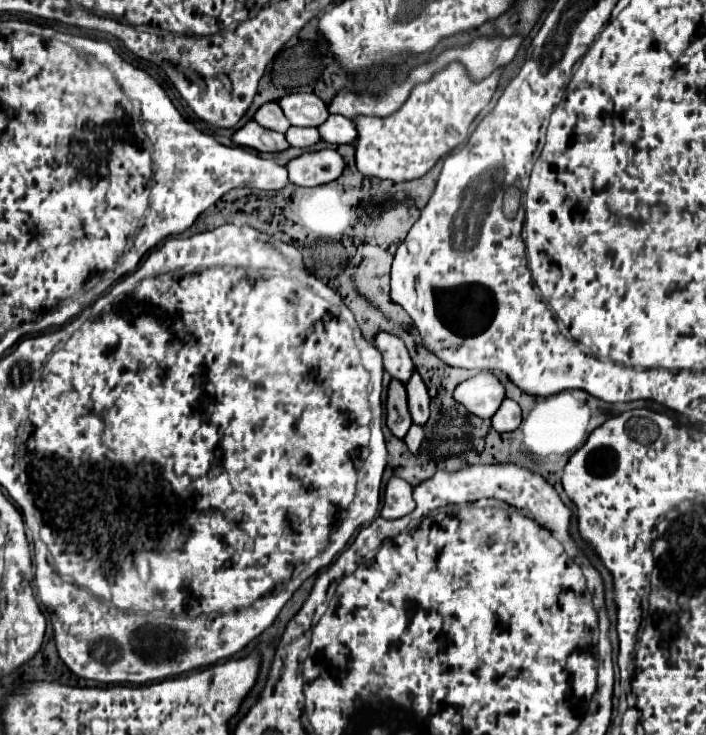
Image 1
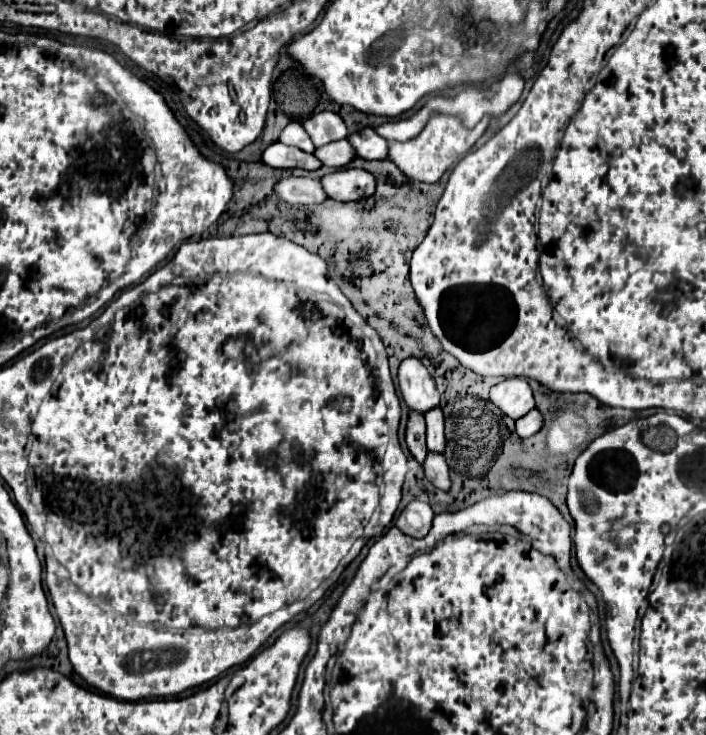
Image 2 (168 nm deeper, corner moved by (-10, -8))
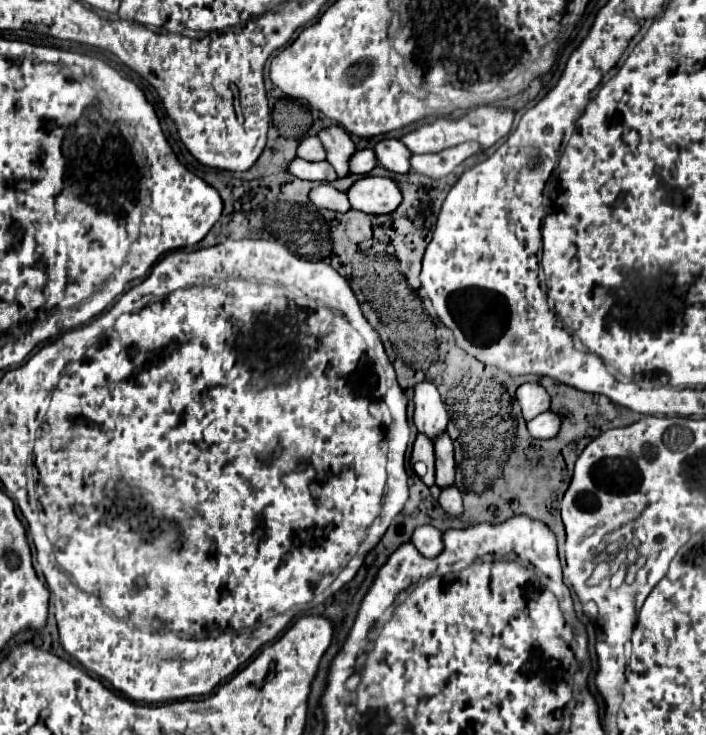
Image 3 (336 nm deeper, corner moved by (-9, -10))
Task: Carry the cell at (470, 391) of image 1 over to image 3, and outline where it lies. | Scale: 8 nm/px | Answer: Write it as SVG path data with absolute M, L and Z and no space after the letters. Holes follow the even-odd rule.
M524 383L524 385L520 385L516 389L514 399L520 405L524 421L534 419L536 415L548 411L548 407L550 407L550 397L548 397L546 389L540 383Z

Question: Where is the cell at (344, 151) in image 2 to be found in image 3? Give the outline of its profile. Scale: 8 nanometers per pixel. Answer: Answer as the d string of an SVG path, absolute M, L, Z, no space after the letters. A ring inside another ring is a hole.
M358 149L348 159L348 169L350 173L356 173L356 175L368 175L374 167L376 167L376 159L372 149Z

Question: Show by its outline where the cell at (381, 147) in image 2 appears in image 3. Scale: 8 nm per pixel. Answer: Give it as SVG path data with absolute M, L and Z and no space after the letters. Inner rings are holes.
M382 139L374 145L374 155L378 165L386 167L394 173L408 173L410 171L410 151L398 139Z

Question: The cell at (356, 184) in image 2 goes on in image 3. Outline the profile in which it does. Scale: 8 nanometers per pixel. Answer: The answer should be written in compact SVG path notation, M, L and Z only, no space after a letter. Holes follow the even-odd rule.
M370 175L358 179L346 191L346 197L348 197L352 209L358 209L358 211L370 213L370 215L392 213L402 201L400 189L392 179L370 177Z

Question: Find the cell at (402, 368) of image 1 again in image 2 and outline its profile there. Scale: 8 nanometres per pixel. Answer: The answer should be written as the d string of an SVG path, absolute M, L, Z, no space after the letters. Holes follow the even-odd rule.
M409 357L401 363L399 389L403 401L411 411L425 415L427 411L439 407L439 391L435 387L435 381L425 369L425 365L415 357Z

